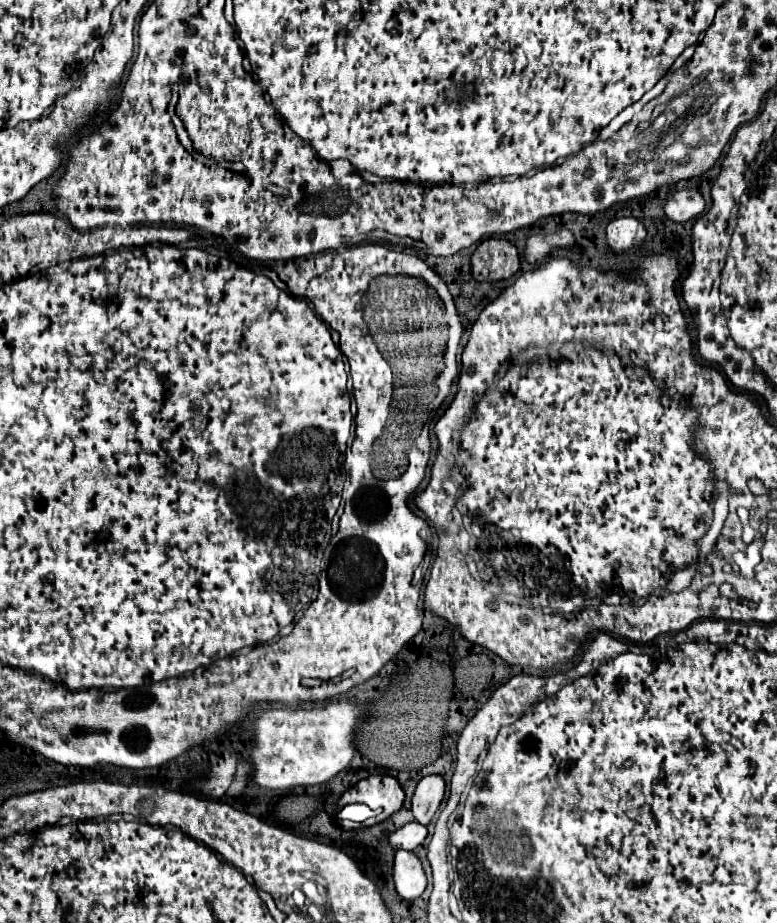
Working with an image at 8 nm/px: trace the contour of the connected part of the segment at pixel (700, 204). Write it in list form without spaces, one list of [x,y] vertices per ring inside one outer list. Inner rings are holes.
[[[695,189],[673,191],[665,199],[665,205],[663,205],[667,219],[671,219],[675,223],[683,223],[693,217],[699,217],[703,213],[703,209],[705,209],[705,201],[703,201],[701,193]]]

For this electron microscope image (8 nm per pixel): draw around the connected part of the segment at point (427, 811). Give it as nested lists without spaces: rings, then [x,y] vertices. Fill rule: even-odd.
[[[441,775],[423,777],[413,795],[413,817],[419,823],[429,825],[429,821],[433,819],[435,811],[443,801],[443,795],[445,795],[445,781]]]

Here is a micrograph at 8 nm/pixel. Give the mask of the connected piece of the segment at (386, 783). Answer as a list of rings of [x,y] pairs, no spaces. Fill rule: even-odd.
[[[373,775],[373,777],[361,779],[357,785],[347,789],[341,795],[339,805],[343,807],[347,803],[365,803],[373,811],[381,807],[383,809],[381,817],[377,817],[375,821],[365,823],[365,825],[373,825],[373,823],[389,819],[393,813],[397,813],[403,807],[403,801],[405,801],[405,789],[401,787],[401,783],[395,777],[391,777],[391,775]]]

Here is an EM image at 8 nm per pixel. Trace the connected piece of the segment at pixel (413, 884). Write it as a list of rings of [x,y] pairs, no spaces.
[[[397,851],[395,853],[393,881],[395,881],[397,893],[407,901],[417,899],[425,891],[427,877],[425,877],[421,859],[413,851]]]

